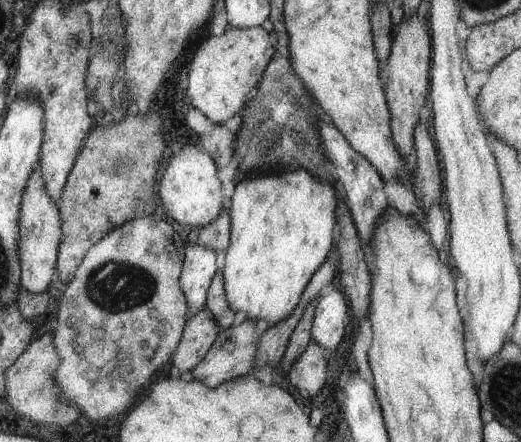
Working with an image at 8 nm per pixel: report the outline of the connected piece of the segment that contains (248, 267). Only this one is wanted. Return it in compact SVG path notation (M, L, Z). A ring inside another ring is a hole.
M300 167L299 169L288 169L286 172L278 172L278 174L266 174L266 176L258 176L258 178L248 178L242 180L235 186L235 191L232 195L232 206L229 210L231 218L231 237L227 251L222 257L221 268L223 281L225 282L225 291L227 301L236 312L246 312L246 319L254 319L256 322L263 318L268 318L269 327L265 330L260 338L259 348L257 349L257 360L254 369L270 365L273 369L278 368L281 364L283 354L285 353L289 338L292 336L296 325L305 313L306 307L310 303L314 303L320 296L323 296L328 290L332 289L334 280L337 279L339 266L339 254L335 248L337 222L337 190L328 182L315 177L308 169Z

